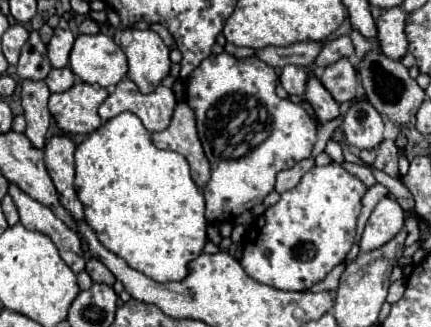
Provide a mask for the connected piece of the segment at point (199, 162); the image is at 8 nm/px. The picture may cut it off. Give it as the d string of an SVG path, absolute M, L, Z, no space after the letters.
M179 102L173 112L173 120L169 128L151 134L153 144L161 150L173 150L187 158L191 166L193 182L203 188L209 182L209 162L203 154L203 146L197 136L195 128L195 112L185 104Z

